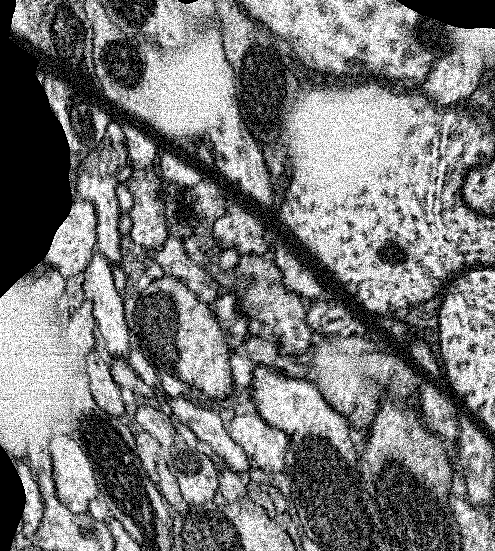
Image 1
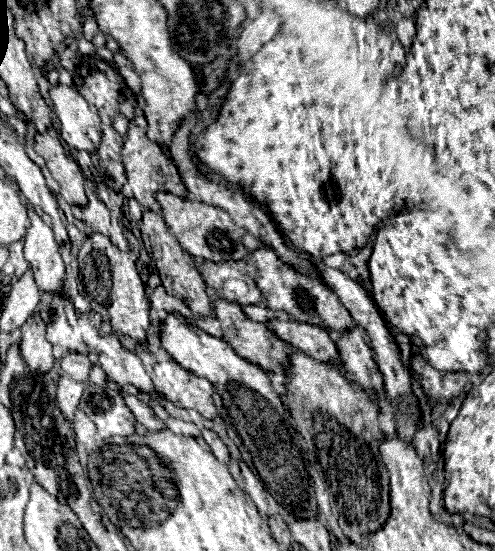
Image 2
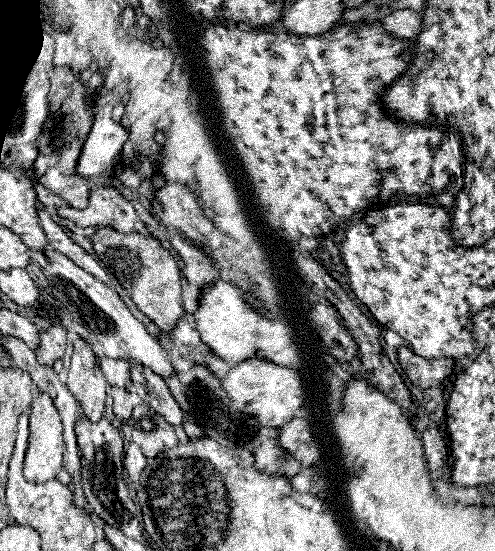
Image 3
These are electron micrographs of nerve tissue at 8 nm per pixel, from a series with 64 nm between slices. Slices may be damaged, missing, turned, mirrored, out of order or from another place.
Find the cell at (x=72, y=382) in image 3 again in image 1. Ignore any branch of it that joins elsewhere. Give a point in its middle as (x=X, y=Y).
(x=106, y=391)

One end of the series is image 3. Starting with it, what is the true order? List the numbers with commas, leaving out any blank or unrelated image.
3, 2, 1

